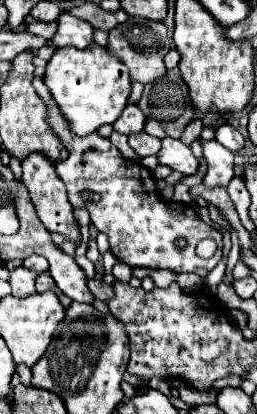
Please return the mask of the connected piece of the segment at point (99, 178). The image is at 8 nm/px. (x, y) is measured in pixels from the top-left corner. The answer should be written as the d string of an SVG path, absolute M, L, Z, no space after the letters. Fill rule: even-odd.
M34 77L34 89L48 105L48 123L52 123L52 129L56 135L60 135L64 147L68 147L70 155L68 159L56 161L56 173L64 181L68 189L68 197L74 207L84 207L90 213L92 225L96 225L98 231L106 233L110 237L110 251L124 261L130 267L148 267L148 269L172 269L176 273L188 271L196 273L200 277L206 277L208 271L212 271L218 261L222 259L222 235L208 227L192 207L184 203L172 203L164 201L156 189L156 181L152 173L134 161L128 161L122 157L122 153L110 143L110 139L100 137L98 133L78 137L72 129L66 117L62 115L60 107L54 103L50 91L46 89L42 77ZM80 191L94 191L100 195L100 201L96 203L84 203L80 201ZM184 237L188 241L184 251L176 251L174 239ZM202 239L216 239L218 251L212 259L200 259L194 249L198 241Z

